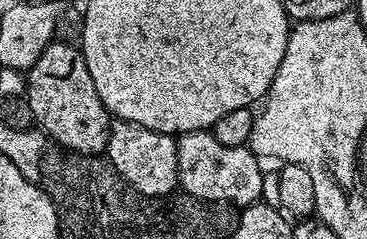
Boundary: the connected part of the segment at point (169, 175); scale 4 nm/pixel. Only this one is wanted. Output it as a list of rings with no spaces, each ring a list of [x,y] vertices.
[[[114,120],[109,127],[107,160],[132,189],[148,197],[167,197],[178,188],[177,143],[170,134]]]

